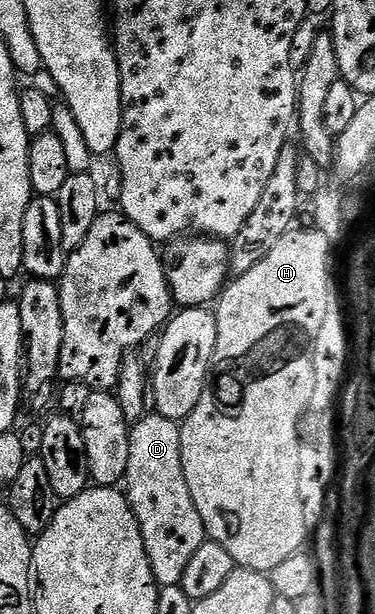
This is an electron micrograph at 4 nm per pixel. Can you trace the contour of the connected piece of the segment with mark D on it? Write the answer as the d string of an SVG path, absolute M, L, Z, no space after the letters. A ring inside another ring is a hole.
M146 414L137 424L132 425L130 457L127 460L127 474L123 484L129 505L140 524L144 538L144 548L152 564L152 572L160 587L178 587L191 562L192 555L205 543L207 537L199 512L195 509L194 499L187 487L186 474L182 464L182 436L178 421L168 420L156 414Z

